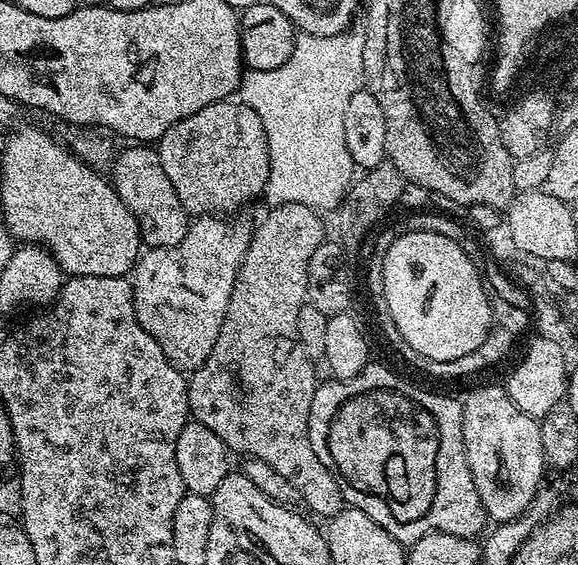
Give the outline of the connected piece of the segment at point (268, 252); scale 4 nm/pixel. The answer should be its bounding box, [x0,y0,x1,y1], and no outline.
[188,203,346,519]

